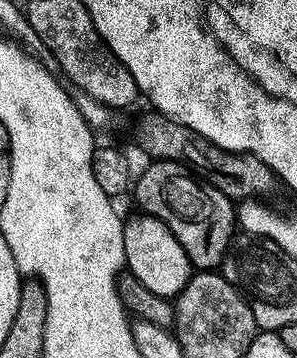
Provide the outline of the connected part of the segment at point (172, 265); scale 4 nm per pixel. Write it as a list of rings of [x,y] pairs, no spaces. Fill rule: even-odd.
[[[137,215],[123,224],[125,268],[148,291],[167,299],[174,299],[188,283],[192,274],[192,266],[184,247],[172,235],[169,227],[160,219]]]

